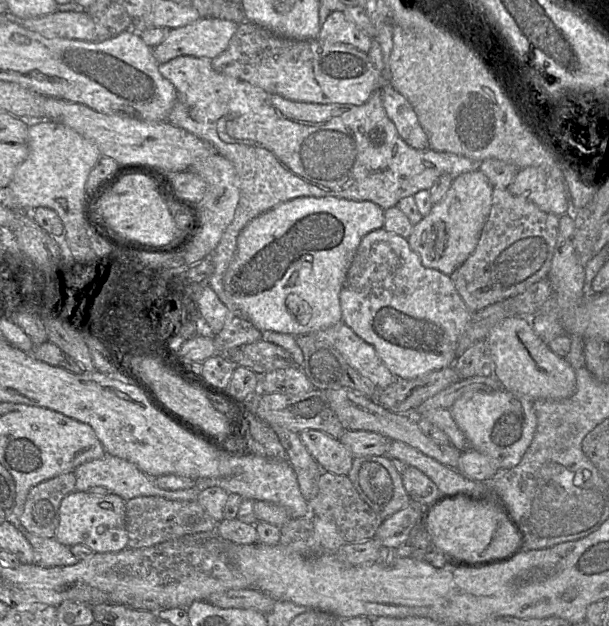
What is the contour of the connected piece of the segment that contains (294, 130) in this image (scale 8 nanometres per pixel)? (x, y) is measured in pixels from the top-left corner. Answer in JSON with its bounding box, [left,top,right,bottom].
[158,56,482,316]

